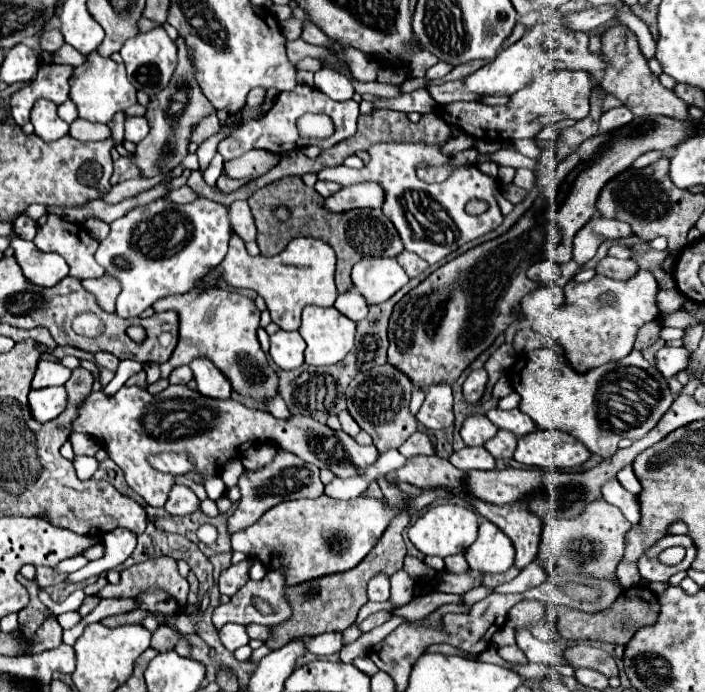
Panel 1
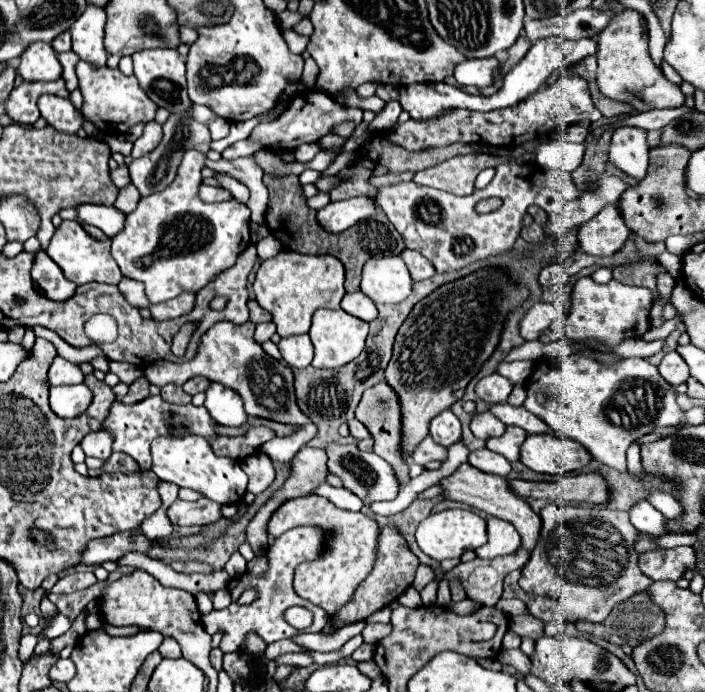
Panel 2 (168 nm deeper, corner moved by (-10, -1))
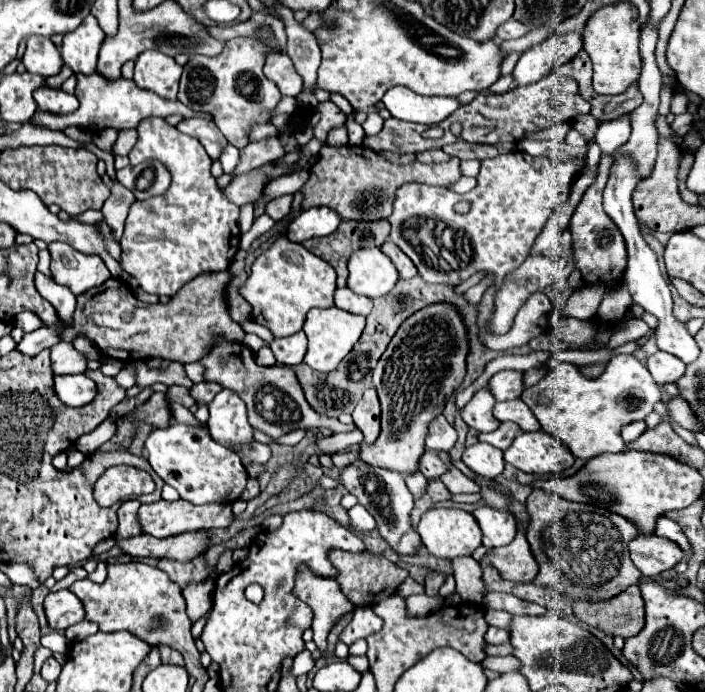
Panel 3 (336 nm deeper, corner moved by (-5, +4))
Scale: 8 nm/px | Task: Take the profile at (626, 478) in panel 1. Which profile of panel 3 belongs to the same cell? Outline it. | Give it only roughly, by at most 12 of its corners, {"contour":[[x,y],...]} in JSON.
{"contour":[[635,421],[623,427],[621,437],[625,445],[635,441],[643,431],[645,423]]}

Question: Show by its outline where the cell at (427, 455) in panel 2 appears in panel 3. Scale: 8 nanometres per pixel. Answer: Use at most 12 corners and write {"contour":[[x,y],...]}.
{"contour":[[435,453],[447,471],[441,481],[451,493],[479,493],[479,485],[465,477],[449,453]]}

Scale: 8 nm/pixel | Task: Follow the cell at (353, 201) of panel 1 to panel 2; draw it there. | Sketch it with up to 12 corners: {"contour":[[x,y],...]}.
{"contour":[[358,196],[316,212],[326,232],[340,234],[374,214],[374,200]]}

